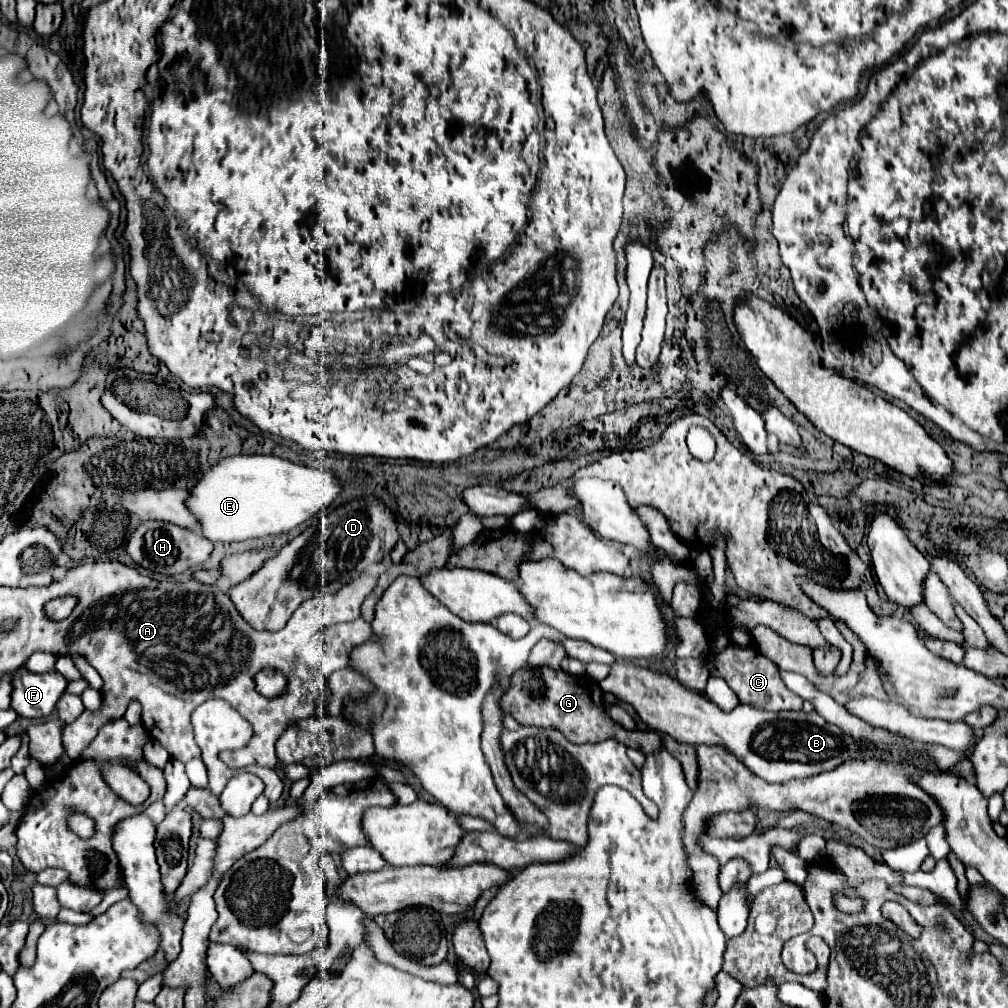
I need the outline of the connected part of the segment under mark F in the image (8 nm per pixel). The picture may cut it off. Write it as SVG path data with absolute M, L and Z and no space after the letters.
M19 666L11 674L11 708L21 718L47 718L63 694L67 680L59 672L35 674Z

